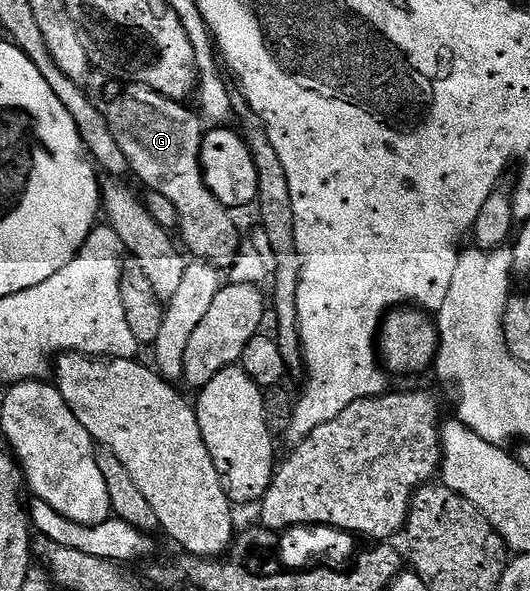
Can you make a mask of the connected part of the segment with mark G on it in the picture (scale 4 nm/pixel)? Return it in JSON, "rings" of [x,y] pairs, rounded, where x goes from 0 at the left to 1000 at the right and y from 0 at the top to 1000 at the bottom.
{"rings":[[[191,122],[172,124],[158,151],[204,203],[219,244],[242,264],[245,294],[260,299],[275,321],[302,325],[332,349],[342,415],[358,421],[368,438],[400,443],[413,453],[432,452],[453,421],[449,382],[434,364],[440,360],[408,338],[381,296],[383,201],[364,184],[358,188],[357,178],[326,173],[277,146],[226,142],[225,134]]]}

